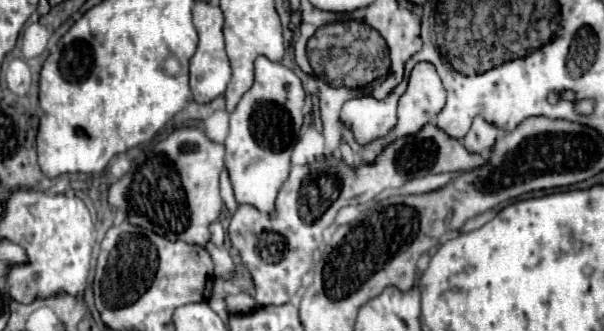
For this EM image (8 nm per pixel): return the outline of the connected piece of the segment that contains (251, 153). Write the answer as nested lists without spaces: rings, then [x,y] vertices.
[[[258,57],[254,61],[254,85],[244,93],[244,97],[232,111],[230,131],[226,137],[226,169],[230,175],[230,183],[234,187],[234,197],[240,205],[242,203],[254,205],[262,213],[274,211],[274,201],[282,183],[288,177],[290,153],[298,141],[298,131],[302,127],[304,99],[306,99],[306,93],[304,93],[302,81],[292,69],[284,67],[282,63],[268,61],[266,57]]]

